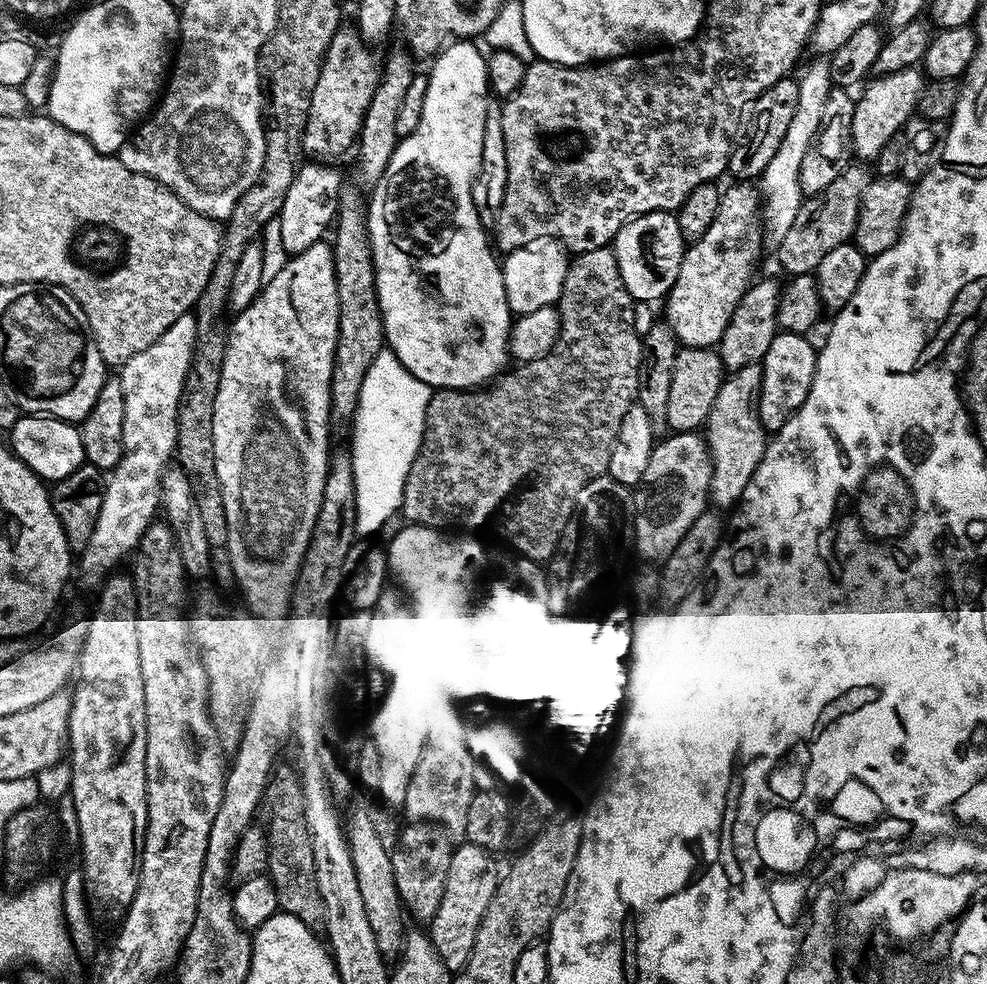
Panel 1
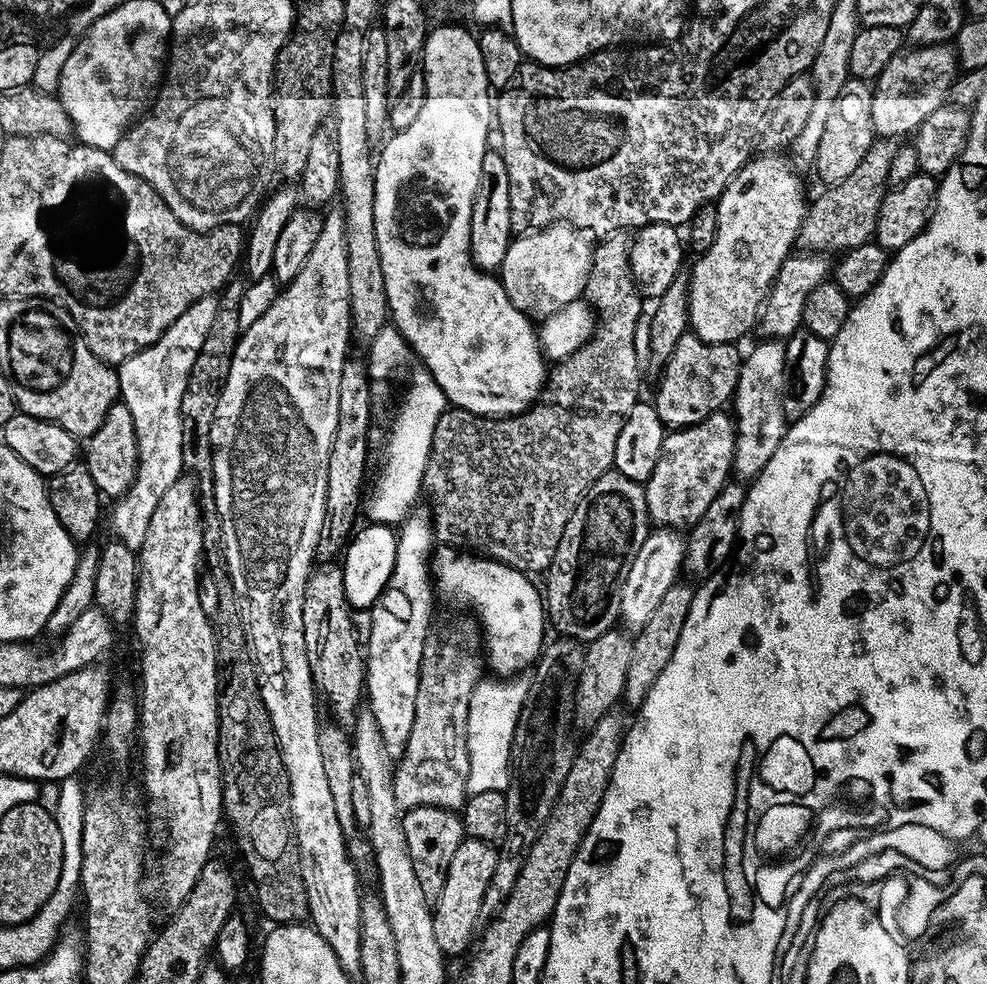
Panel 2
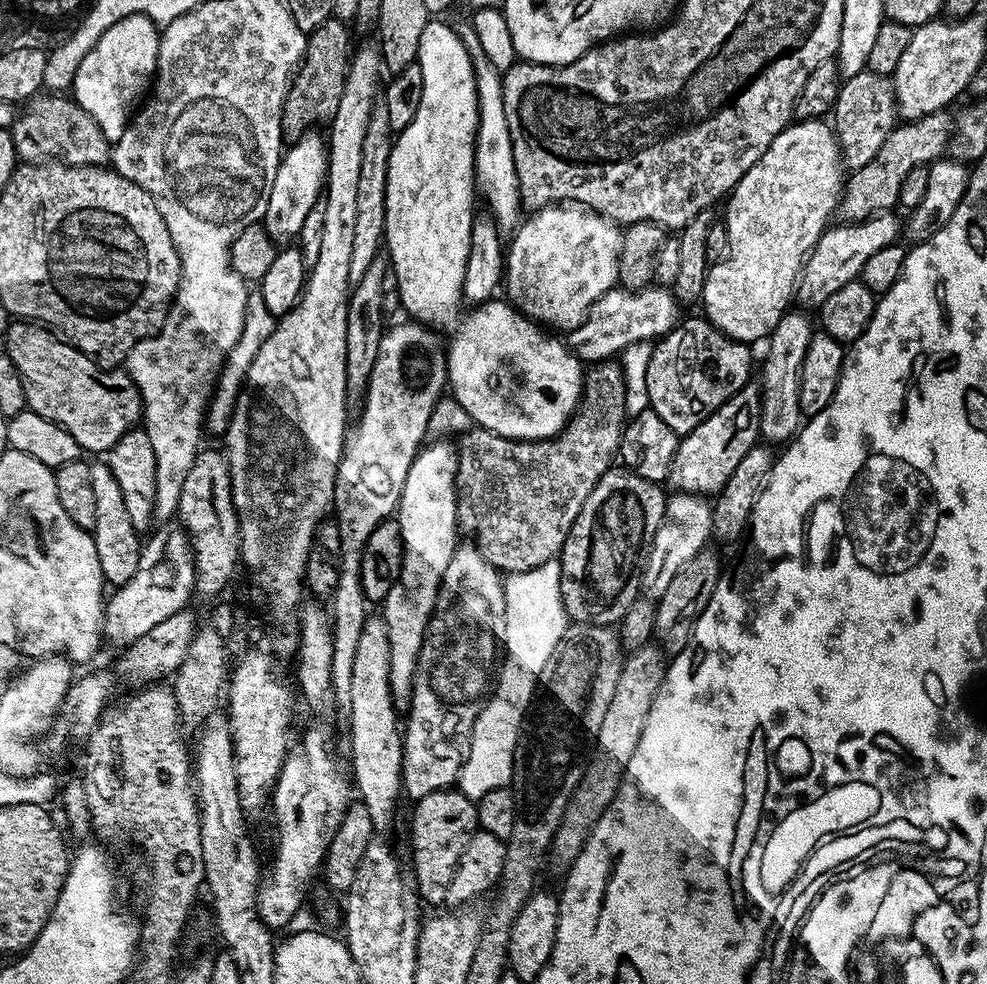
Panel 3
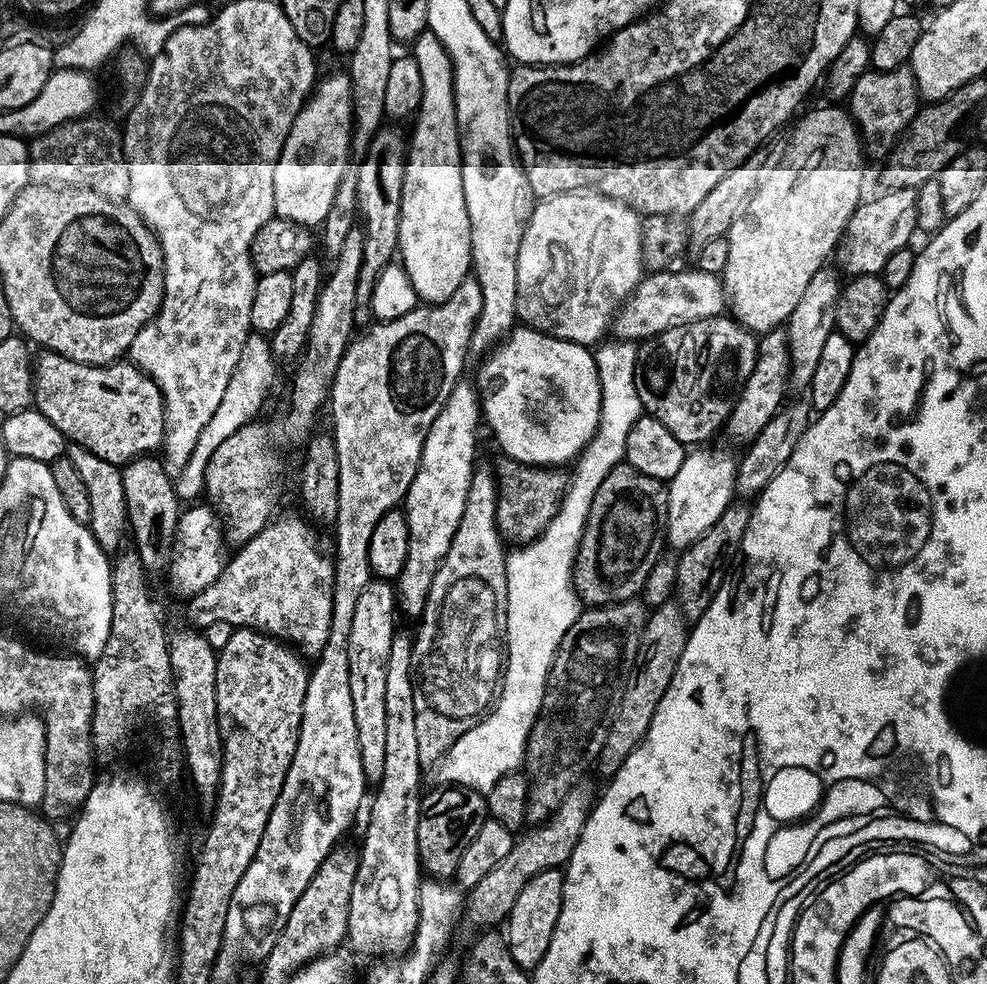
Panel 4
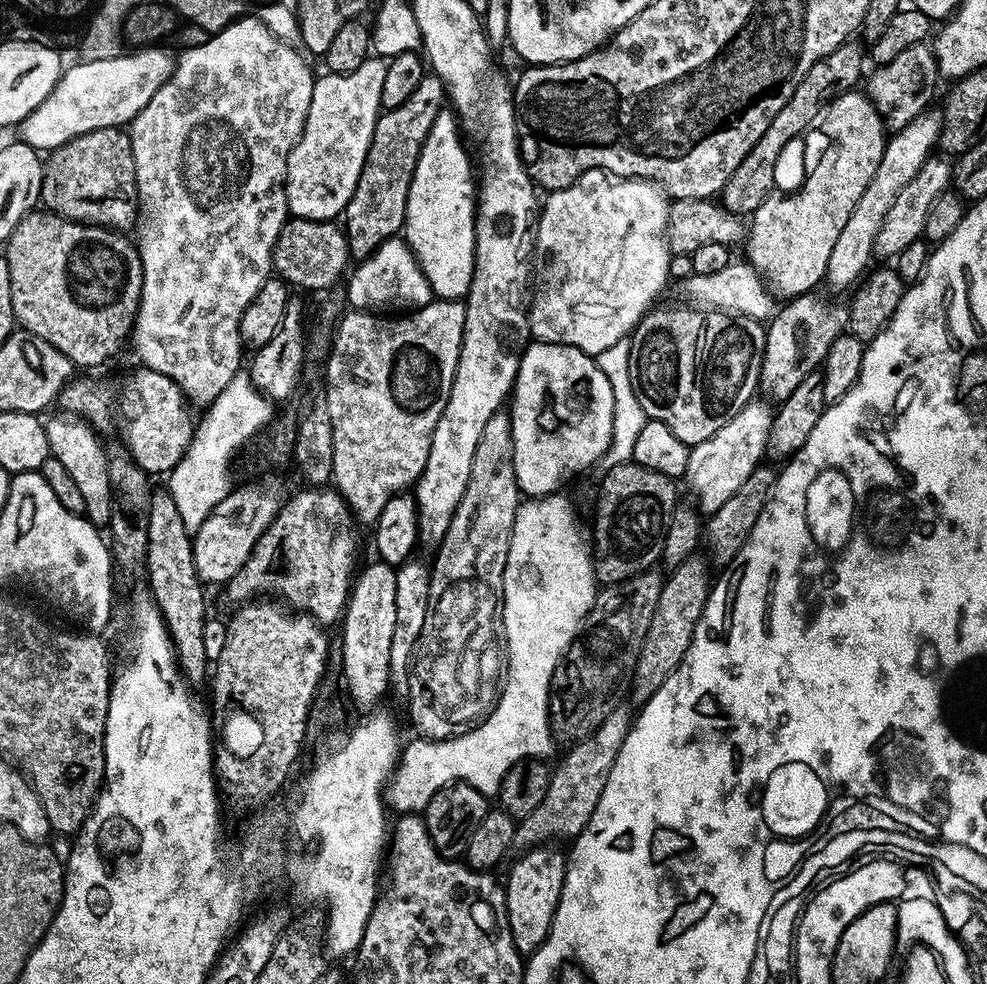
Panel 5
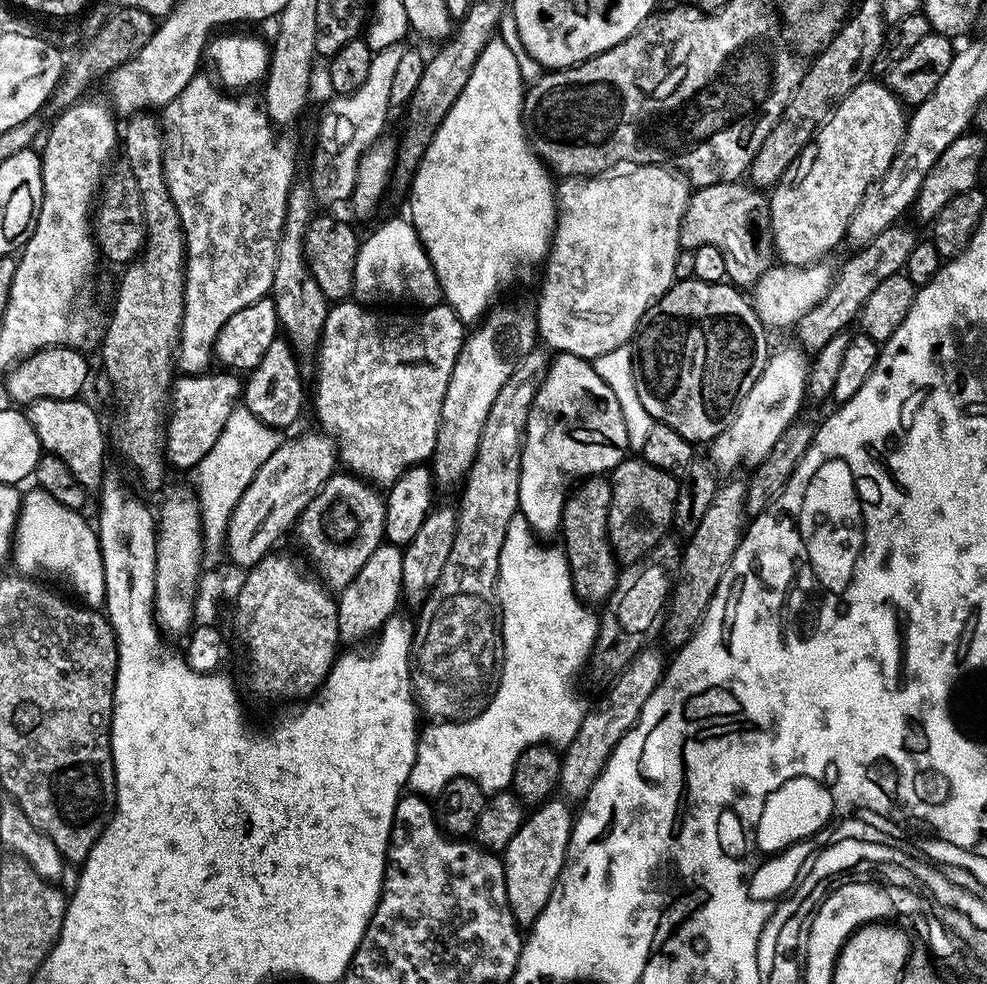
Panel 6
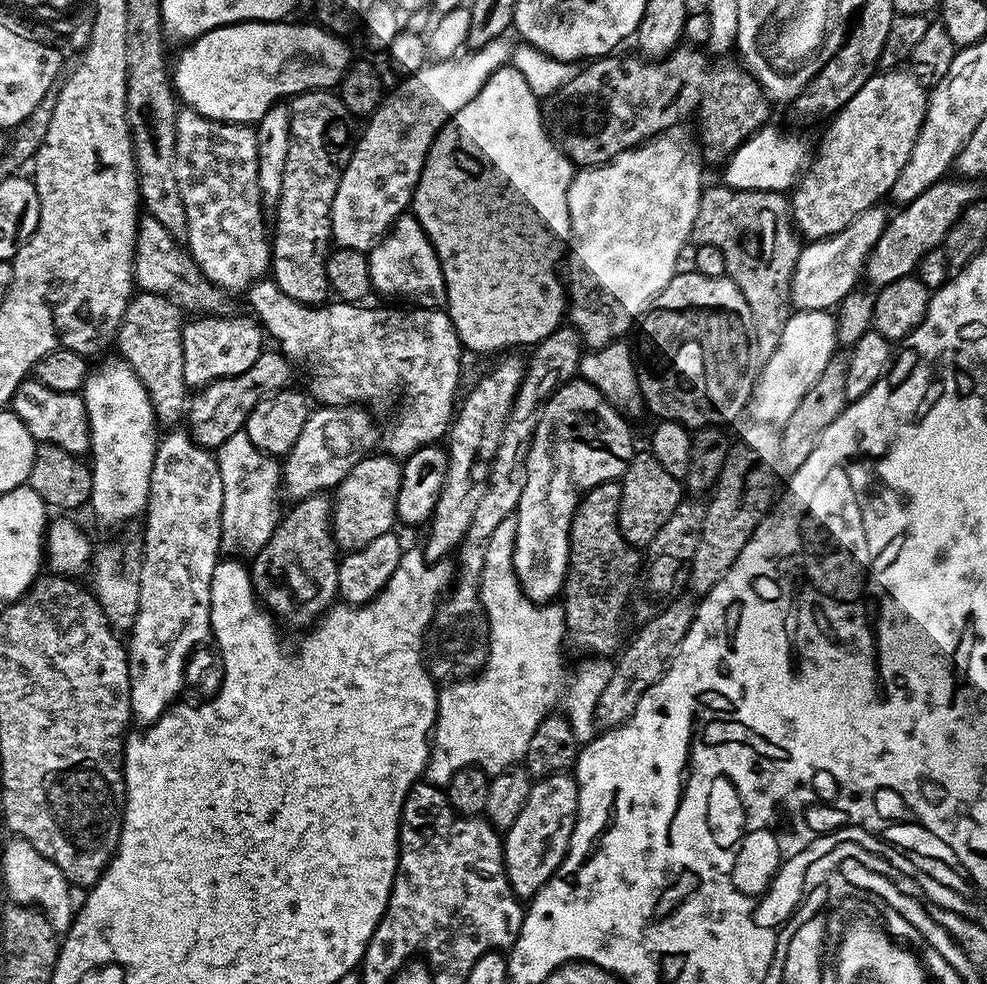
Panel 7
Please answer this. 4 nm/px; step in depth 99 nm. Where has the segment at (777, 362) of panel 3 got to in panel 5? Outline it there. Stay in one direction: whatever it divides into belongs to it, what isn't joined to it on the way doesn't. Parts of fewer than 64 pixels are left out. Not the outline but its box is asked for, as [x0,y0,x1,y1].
[826,111,942,293]

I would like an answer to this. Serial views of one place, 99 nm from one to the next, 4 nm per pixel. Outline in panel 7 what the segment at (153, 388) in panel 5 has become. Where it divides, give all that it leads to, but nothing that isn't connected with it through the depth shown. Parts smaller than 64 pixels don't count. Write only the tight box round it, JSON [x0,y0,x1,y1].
[186,350,292,450]

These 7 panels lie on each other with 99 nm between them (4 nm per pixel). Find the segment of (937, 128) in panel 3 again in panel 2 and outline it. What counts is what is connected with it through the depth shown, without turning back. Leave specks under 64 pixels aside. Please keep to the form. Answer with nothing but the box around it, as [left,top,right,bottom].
[798,138,898,254]

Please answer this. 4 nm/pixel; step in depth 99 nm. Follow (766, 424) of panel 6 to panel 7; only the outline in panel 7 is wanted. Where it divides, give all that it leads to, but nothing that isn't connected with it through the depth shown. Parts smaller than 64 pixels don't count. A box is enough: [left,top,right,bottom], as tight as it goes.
[750,311,837,426]

